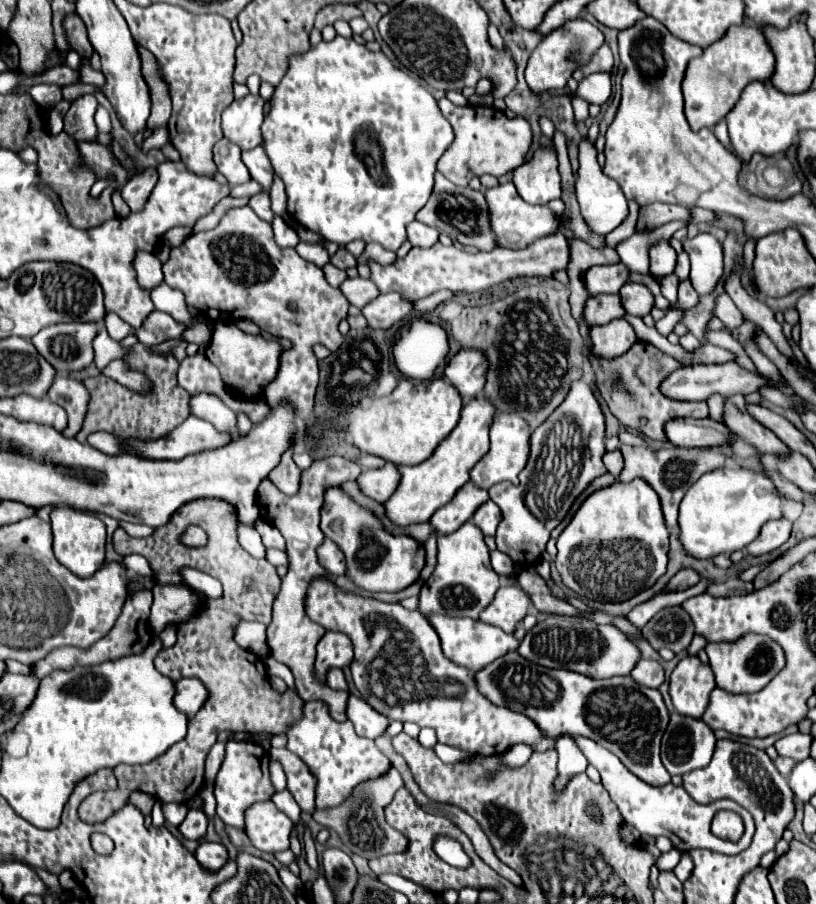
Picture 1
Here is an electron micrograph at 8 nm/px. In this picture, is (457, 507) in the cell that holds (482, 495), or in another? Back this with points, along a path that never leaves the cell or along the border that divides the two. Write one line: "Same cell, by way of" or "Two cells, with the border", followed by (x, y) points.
Same cell, by way of (469, 501)

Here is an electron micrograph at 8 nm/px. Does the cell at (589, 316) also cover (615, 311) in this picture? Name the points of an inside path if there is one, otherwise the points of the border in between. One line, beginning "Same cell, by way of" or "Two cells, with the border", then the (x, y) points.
Same cell, by way of (602, 313)

